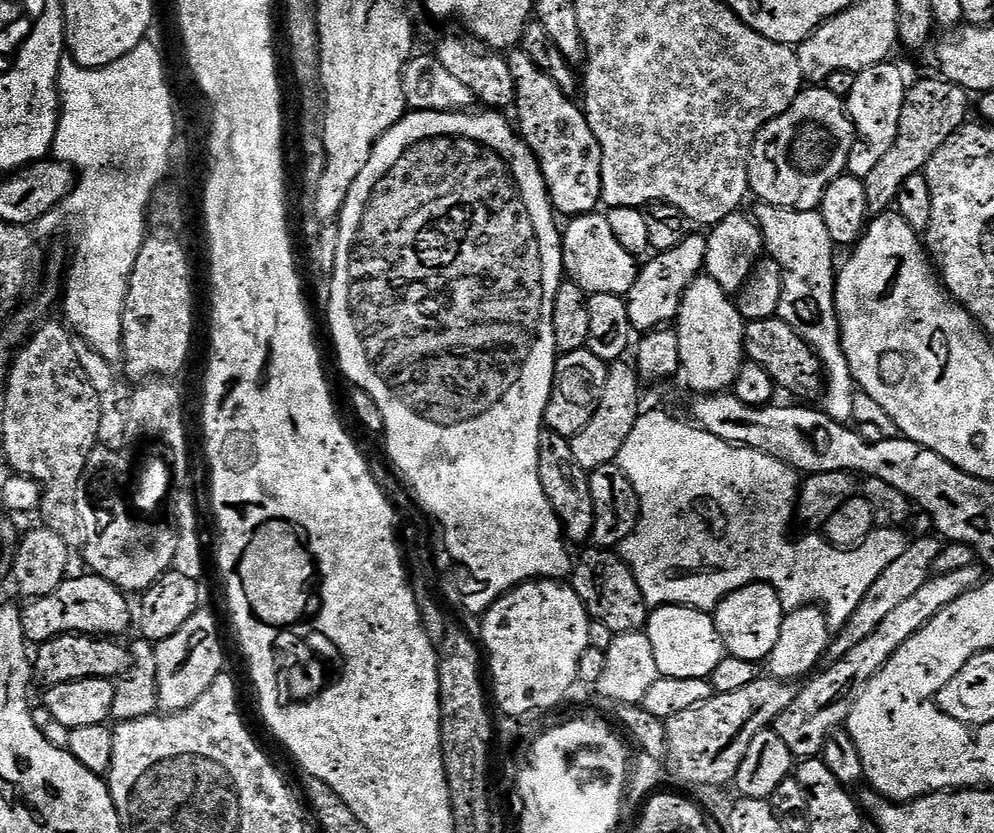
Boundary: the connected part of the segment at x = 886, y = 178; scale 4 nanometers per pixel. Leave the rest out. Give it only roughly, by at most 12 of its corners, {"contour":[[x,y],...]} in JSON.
{"contour":[[943,78],[907,89],[894,146],[863,177],[869,213],[889,211],[969,119]]}

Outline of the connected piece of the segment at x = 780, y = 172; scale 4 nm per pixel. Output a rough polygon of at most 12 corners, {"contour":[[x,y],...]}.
{"contour":[[827,86],[805,87],[756,136],[757,201],[819,209],[856,129]]}

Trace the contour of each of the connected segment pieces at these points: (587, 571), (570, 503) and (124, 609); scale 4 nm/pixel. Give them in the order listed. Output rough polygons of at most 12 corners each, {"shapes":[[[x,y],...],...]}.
{"shapes":[[[588,546],[570,583],[612,634],[647,629],[624,557]],[[540,433],[539,477],[571,543],[591,539],[589,473],[571,441]],[[95,574],[23,605],[26,638],[120,638],[134,608]]]}

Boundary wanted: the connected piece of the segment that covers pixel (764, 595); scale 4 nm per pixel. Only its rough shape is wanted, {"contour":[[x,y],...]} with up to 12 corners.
{"contour":[[769,584],[714,609],[725,653],[767,661],[786,609]]}

